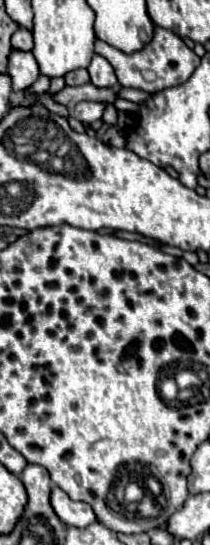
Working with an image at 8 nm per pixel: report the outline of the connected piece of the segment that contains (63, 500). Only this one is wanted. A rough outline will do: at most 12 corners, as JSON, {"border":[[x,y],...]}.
{"border":[[60,487],[50,501],[60,521],[88,527],[96,513],[88,503],[72,501]]}

